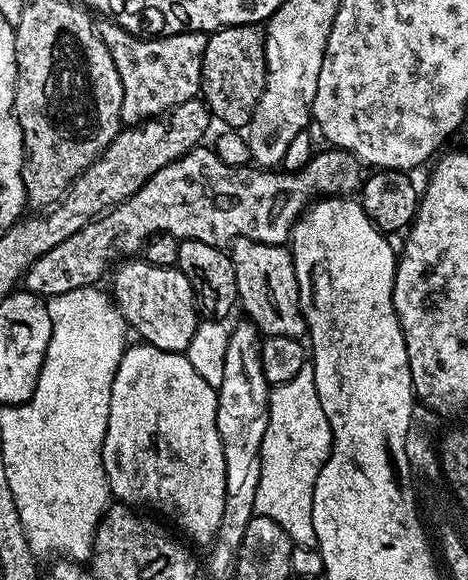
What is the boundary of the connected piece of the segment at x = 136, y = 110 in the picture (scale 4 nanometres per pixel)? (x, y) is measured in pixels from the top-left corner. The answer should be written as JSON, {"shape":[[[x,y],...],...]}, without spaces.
{"shape":[[[108,18],[98,19],[95,31],[107,46],[123,82],[121,119],[126,125],[137,126],[146,120],[164,117],[170,110],[200,93],[206,33],[177,32],[174,36],[142,38],[132,36]]]}

